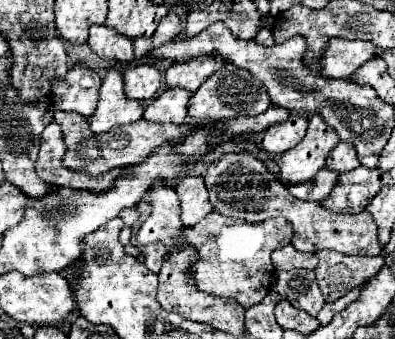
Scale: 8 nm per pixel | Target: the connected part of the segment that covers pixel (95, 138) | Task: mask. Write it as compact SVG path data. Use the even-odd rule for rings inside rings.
M54 112L54 120L62 126L64 138L66 138L66 156L64 156L64 164L70 170L80 170L86 174L102 174L108 172L112 168L124 168L130 164L140 164L144 162L148 156L152 156L160 146L164 146L166 142L170 146L178 146L184 138L188 138L194 130L196 124L156 124L156 122L148 122L148 120L136 120L132 124L124 124L124 126L116 126L110 132L104 134L92 134L92 130L88 130L88 122L76 114L76 112Z

